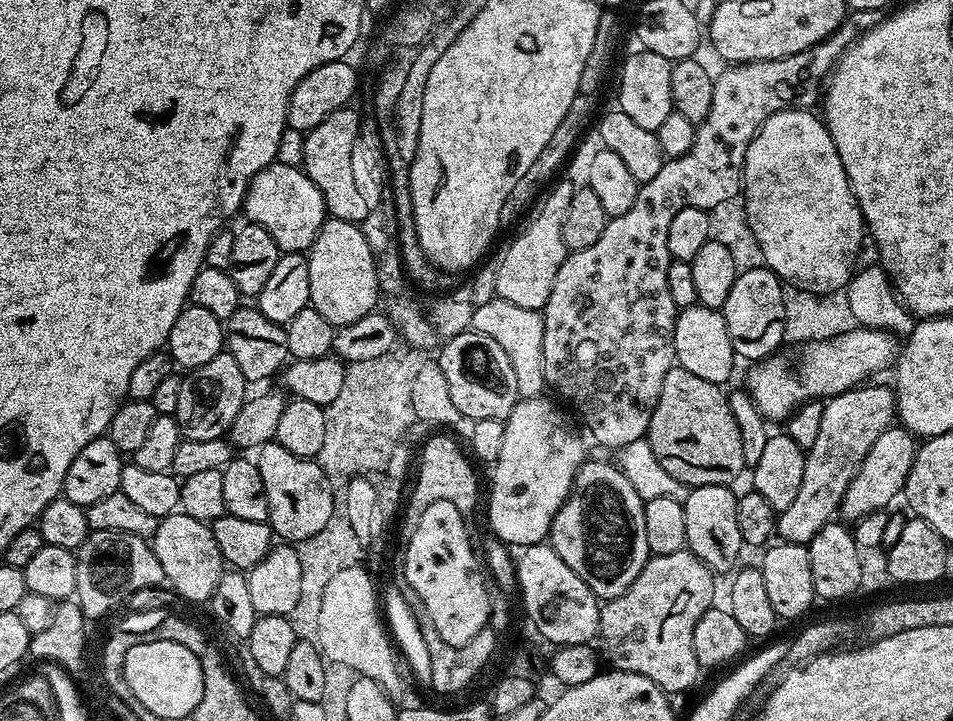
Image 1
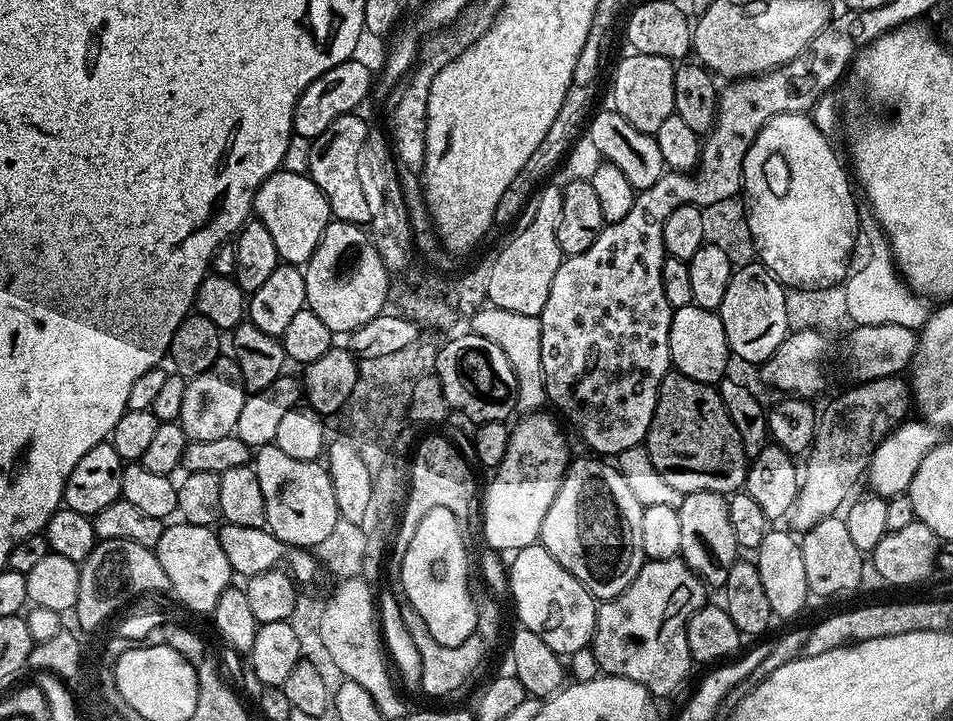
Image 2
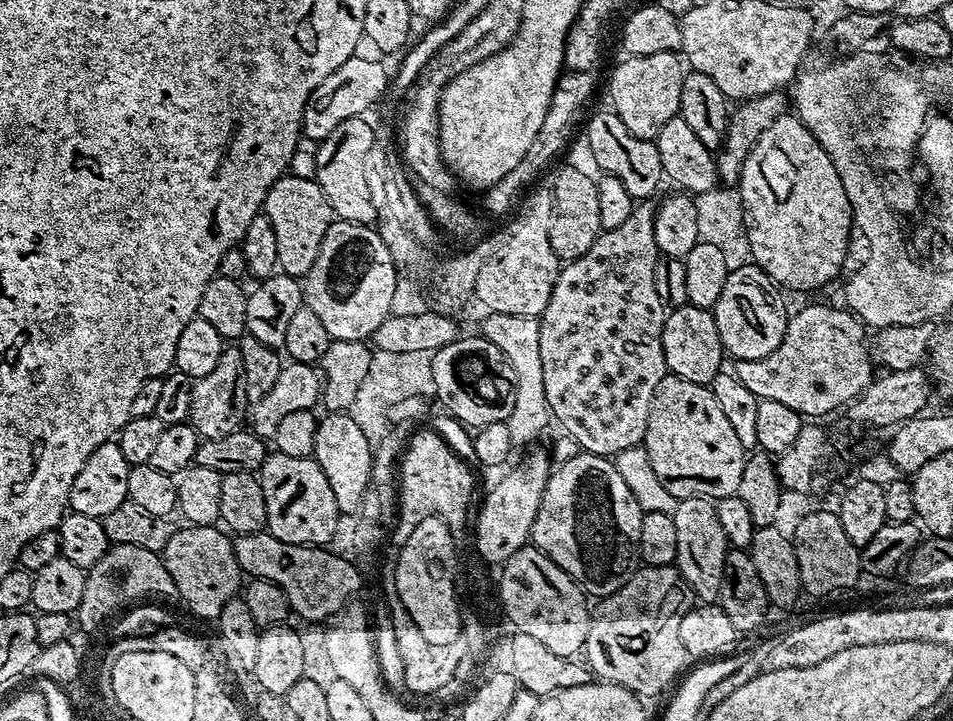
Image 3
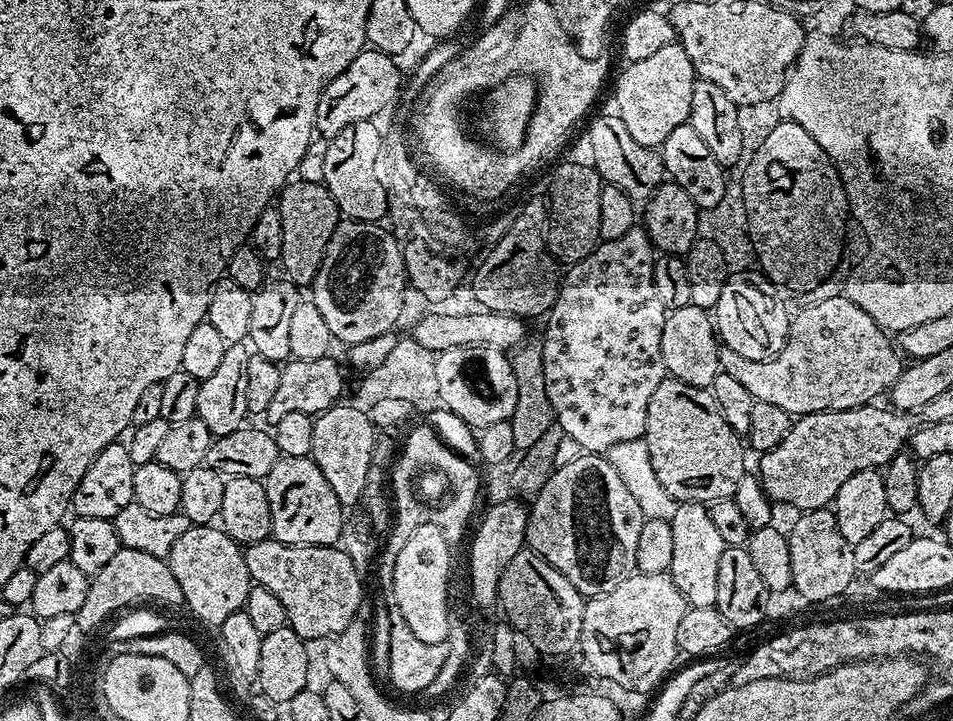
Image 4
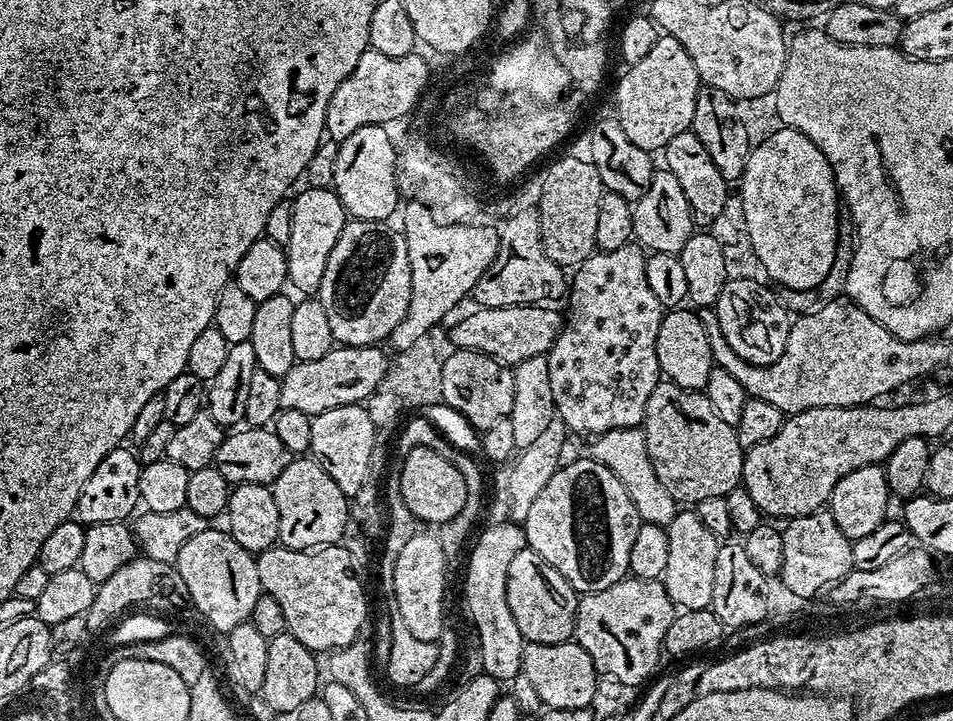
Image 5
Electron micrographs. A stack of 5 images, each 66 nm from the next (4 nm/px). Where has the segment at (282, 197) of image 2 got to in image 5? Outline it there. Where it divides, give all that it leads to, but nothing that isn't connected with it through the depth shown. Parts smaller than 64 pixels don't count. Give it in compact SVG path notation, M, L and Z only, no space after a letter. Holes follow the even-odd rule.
M305 187L304 192L291 201L292 221L290 222L290 242L286 246L288 257L289 285L293 284L300 294L316 294L320 291L322 274L326 274L326 262L330 259L330 250L338 242L346 223L346 213L342 202L331 188Z

